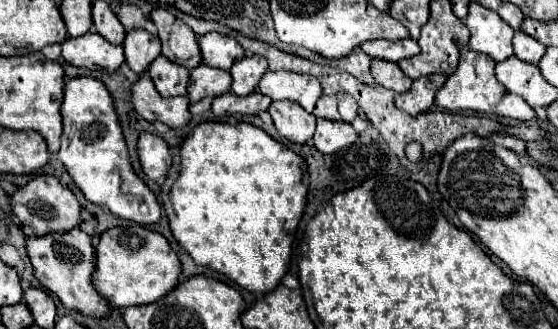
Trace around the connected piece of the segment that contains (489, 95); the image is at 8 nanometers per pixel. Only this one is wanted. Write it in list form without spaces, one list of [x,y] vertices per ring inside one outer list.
[[[468,46],[460,48],[460,62],[456,72],[446,80],[446,84],[436,92],[436,104],[444,110],[472,110],[472,112],[480,112],[480,114],[496,114],[496,116],[508,116],[508,118],[516,118],[522,122],[528,122],[536,116],[536,112],[518,96],[508,92],[494,76],[494,66],[496,62],[490,60],[490,56],[480,54],[470,50]]]

